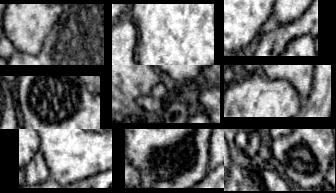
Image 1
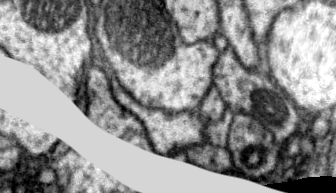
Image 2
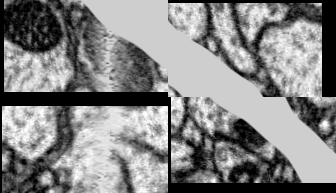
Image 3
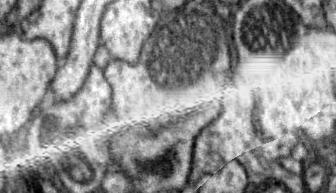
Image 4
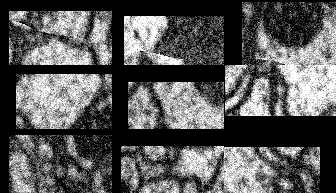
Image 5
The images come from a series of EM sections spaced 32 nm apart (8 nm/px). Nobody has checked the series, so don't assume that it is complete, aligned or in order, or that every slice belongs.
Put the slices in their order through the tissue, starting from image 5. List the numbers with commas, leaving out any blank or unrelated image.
5, 2, 3, 4, 1

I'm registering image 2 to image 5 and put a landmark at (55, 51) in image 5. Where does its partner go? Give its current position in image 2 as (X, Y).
(314, 13)

